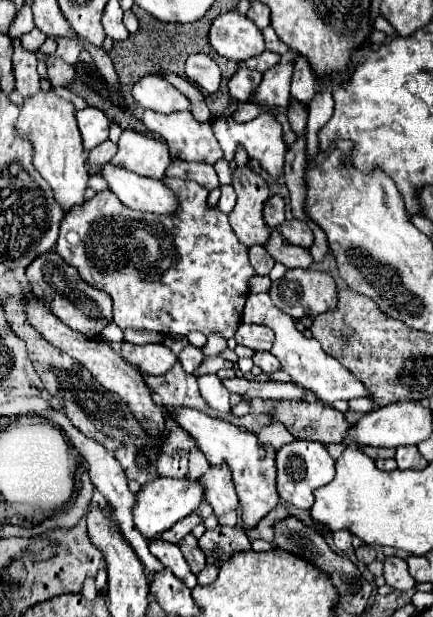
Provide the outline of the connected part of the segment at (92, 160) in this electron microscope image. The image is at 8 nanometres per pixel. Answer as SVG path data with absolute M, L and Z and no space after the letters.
M108 139L108 141L100 143L98 147L94 147L94 149L90 151L88 163L94 165L94 167L98 167L98 165L102 165L102 163L108 163L108 161L116 155L116 151L118 151L118 145Z

